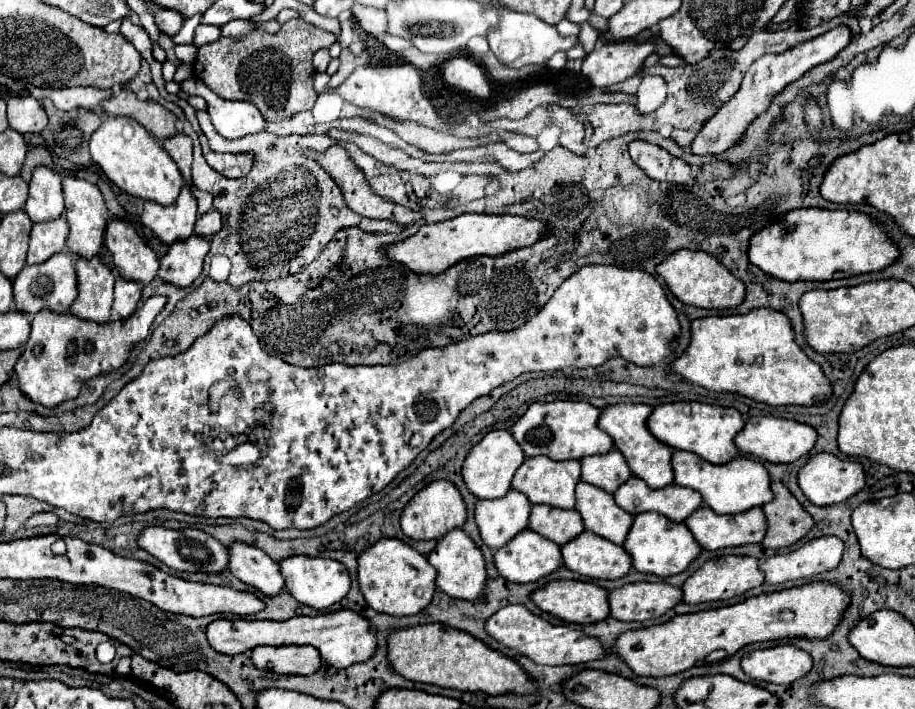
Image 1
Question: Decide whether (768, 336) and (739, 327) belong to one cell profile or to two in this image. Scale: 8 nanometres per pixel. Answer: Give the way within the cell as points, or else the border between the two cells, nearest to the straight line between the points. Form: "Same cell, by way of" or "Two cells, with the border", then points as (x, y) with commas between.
Same cell, by way of (756, 324)

